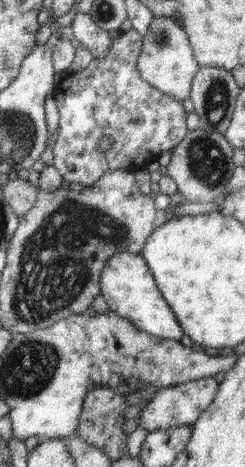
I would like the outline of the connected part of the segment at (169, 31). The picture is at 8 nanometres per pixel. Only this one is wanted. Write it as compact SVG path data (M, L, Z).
M154 17L149 24L149 31L142 38L142 43L142 52L138 58L138 71L142 79L178 101L187 100L194 76L200 67L194 59L186 31L170 17Z

